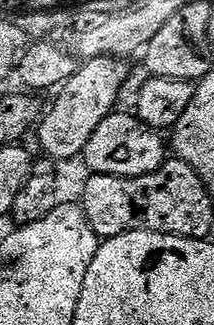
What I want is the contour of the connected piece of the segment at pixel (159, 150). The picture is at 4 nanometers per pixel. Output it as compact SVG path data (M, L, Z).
M117 110L108 114L95 127L81 156L90 173L124 178L143 176L160 168L167 158L167 146L161 138L162 135L158 131L145 125L136 115L129 112L123 114L121 110Z

